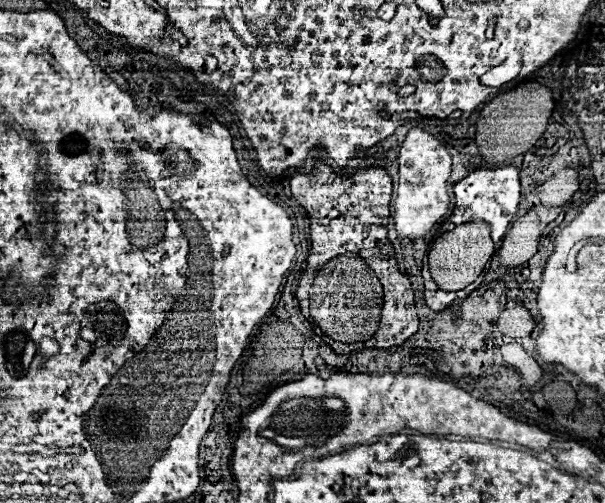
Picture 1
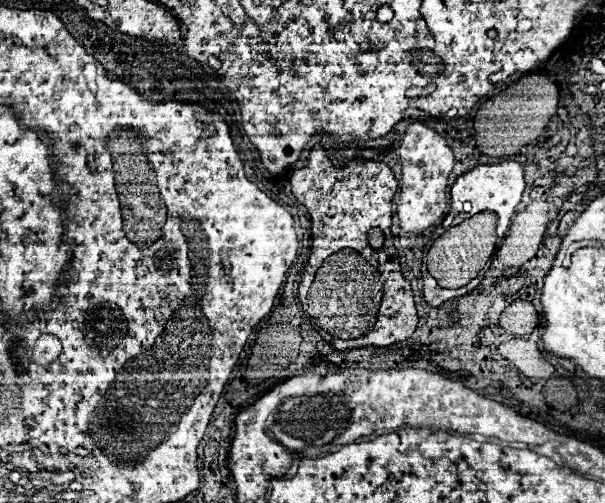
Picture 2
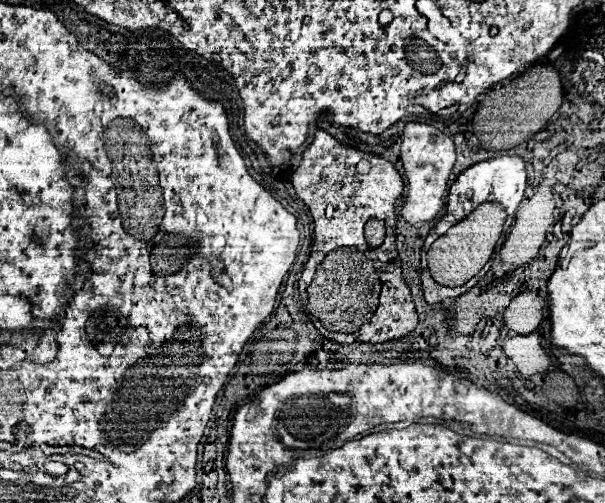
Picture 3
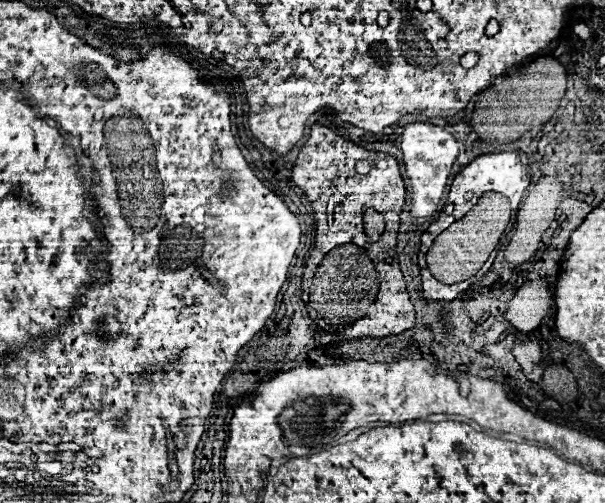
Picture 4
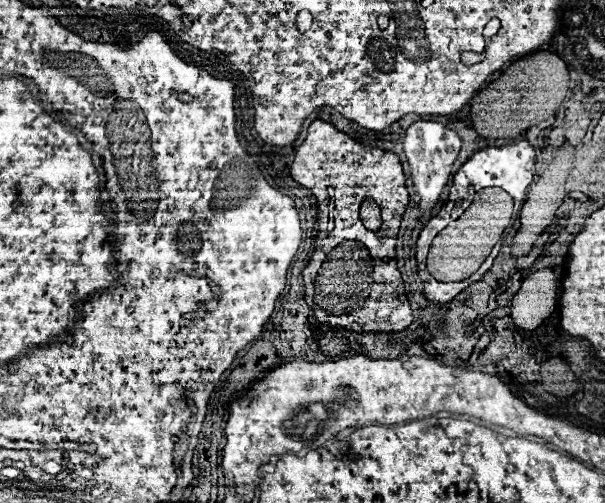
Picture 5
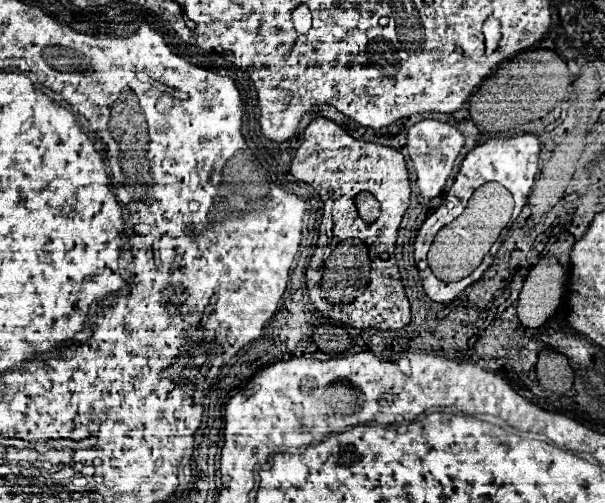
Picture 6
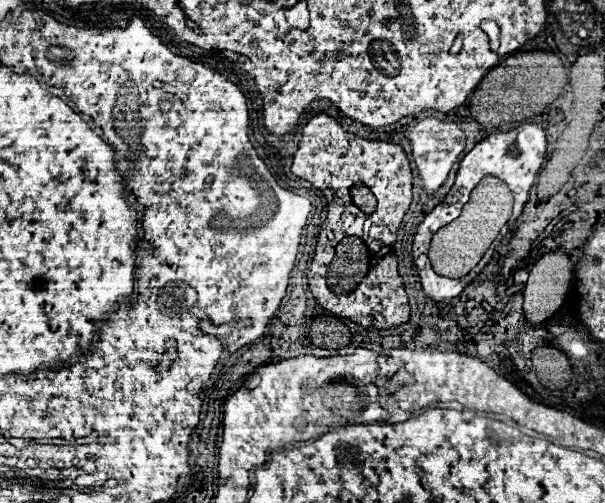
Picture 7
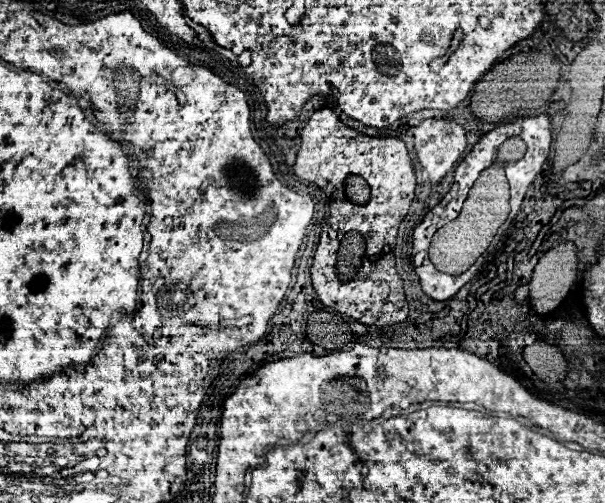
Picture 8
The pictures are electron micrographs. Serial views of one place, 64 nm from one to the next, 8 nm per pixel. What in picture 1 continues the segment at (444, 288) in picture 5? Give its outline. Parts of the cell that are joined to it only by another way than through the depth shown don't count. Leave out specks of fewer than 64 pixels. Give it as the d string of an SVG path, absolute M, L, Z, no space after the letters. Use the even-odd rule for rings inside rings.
M428 280L428 282L426 282L426 290L424 290L424 298L426 298L426 304L428 304L432 310L434 310L434 304L446 304L446 308L448 308L456 298L460 298L460 300L468 298L470 292L474 292L478 286L480 286L480 280L472 282L472 284L470 284L466 290L462 290L462 292L444 292L444 290L440 290L432 280Z

